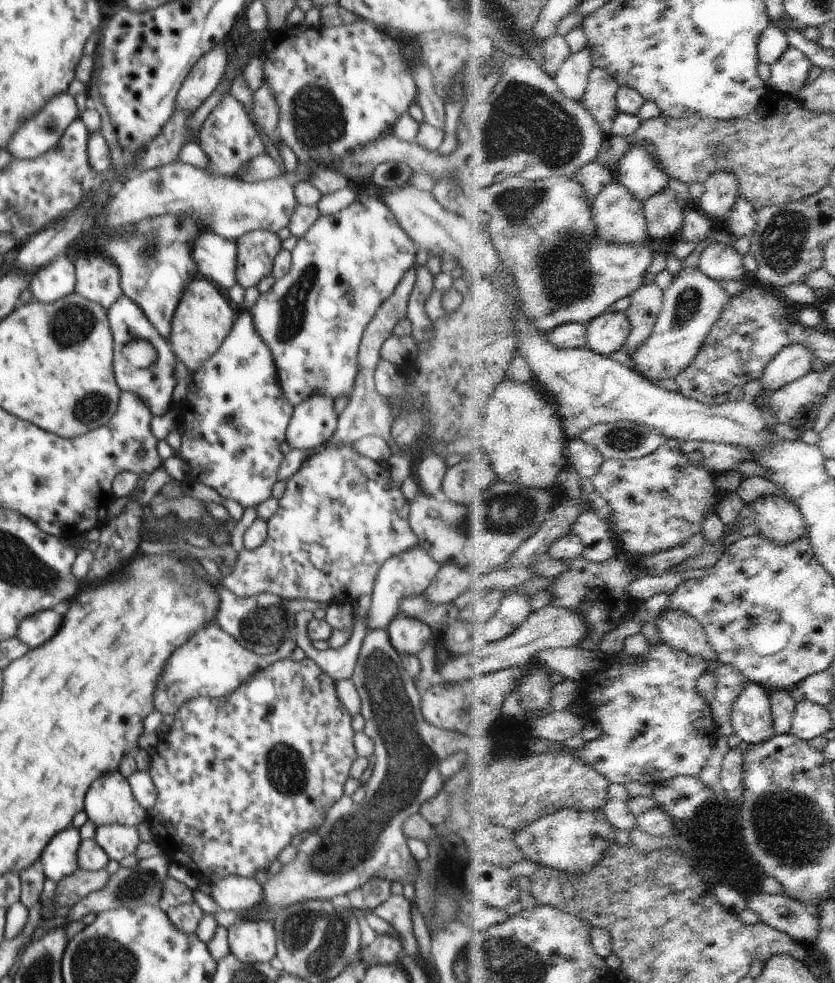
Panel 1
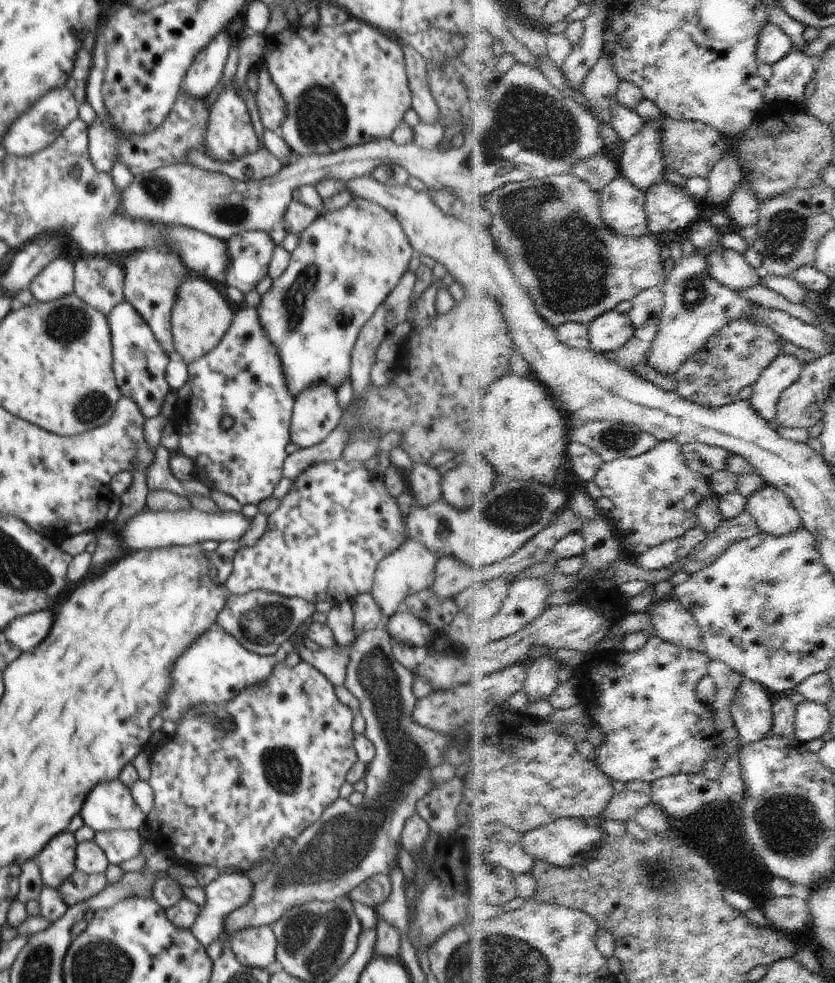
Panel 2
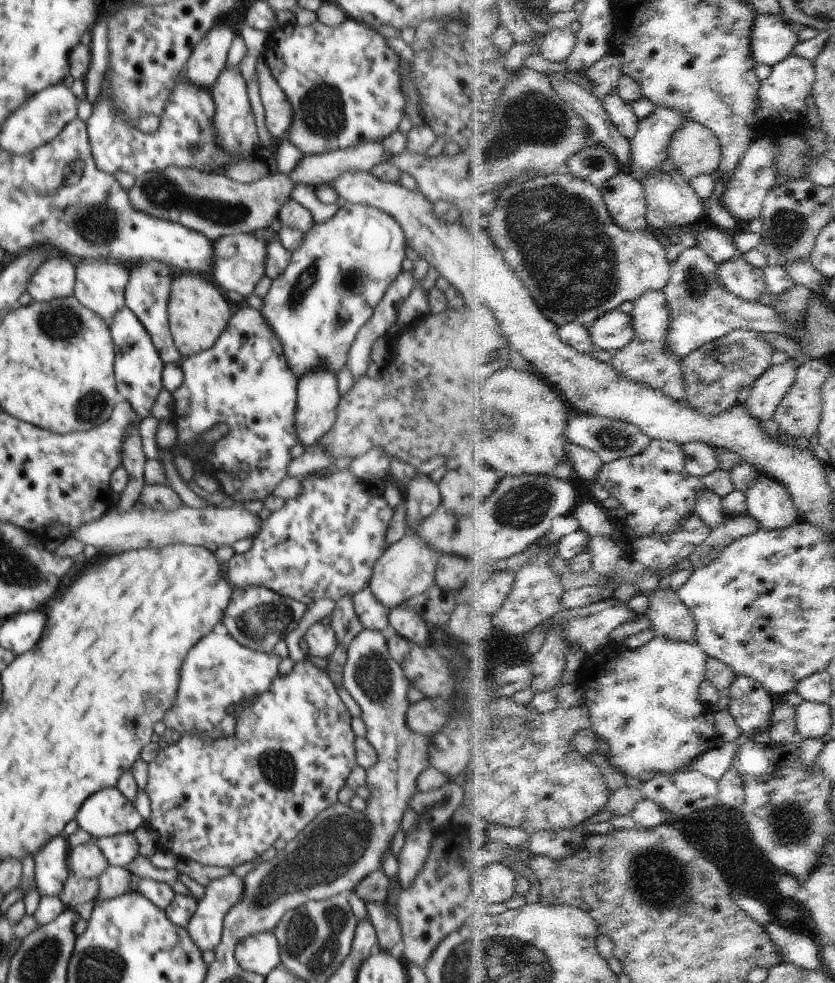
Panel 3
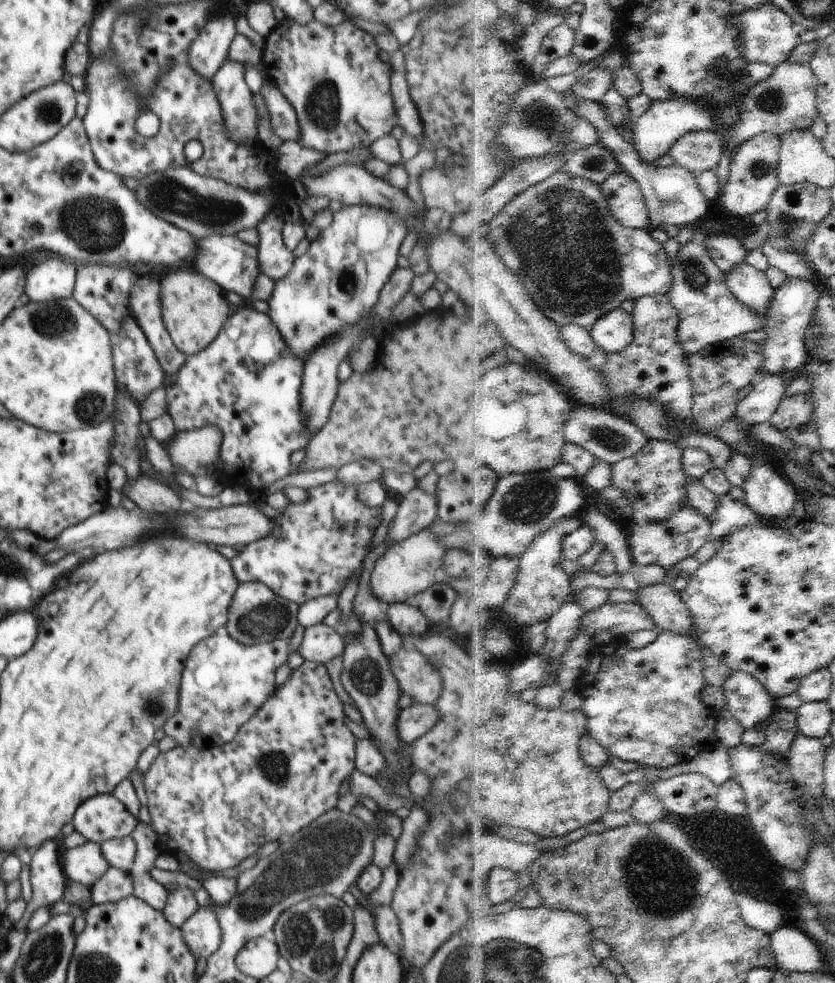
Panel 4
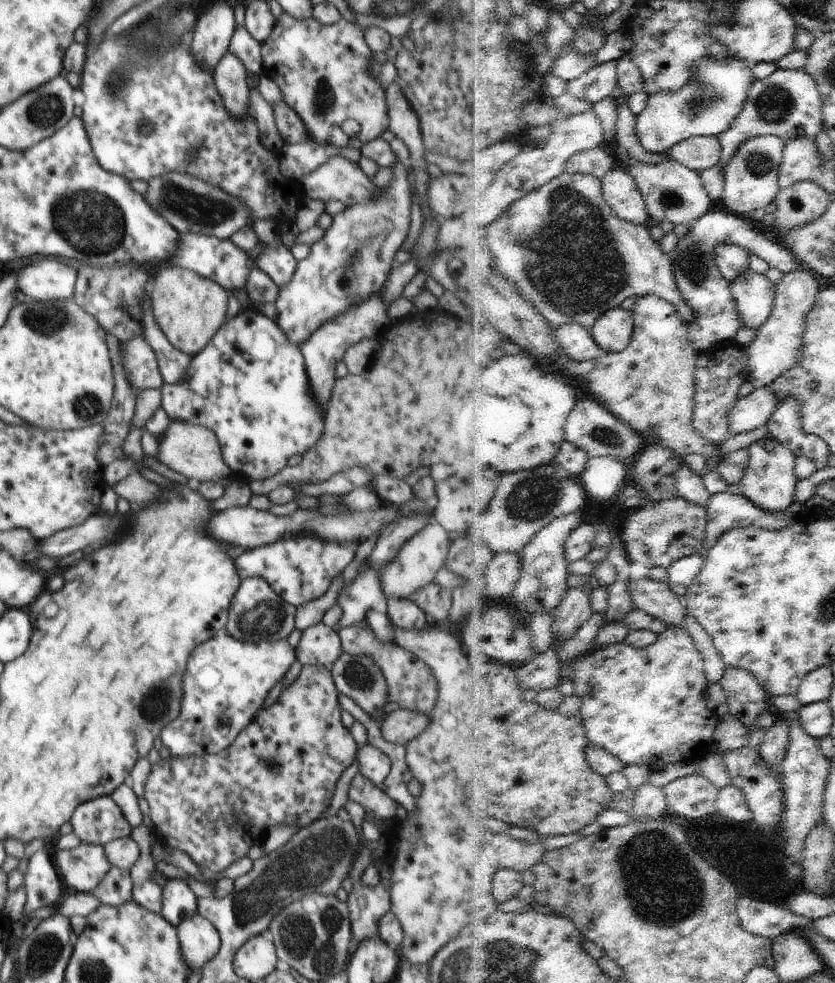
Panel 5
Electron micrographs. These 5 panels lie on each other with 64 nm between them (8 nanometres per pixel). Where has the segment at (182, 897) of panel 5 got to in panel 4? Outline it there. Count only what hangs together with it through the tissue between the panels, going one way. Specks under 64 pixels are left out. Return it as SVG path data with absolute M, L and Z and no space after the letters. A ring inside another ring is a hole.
M178 886L173 892L168 892L167 902L162 912L169 924L180 928L198 910L199 905L193 890L184 886Z

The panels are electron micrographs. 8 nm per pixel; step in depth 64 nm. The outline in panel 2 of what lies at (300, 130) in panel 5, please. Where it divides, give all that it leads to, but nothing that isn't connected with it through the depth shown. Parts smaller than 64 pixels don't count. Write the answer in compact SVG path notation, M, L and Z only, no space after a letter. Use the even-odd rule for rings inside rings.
M256 62L255 65L258 68L259 84L255 94L255 102L260 120L266 130L280 135L282 122L286 120L286 102L272 82L264 62Z

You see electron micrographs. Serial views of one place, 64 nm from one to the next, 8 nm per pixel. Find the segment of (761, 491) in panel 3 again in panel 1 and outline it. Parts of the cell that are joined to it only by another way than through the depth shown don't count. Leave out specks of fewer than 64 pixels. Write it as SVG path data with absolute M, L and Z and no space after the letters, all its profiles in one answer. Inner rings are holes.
M764 496L750 508L758 512L761 534L776 544L788 546L810 536L801 508L784 496Z

